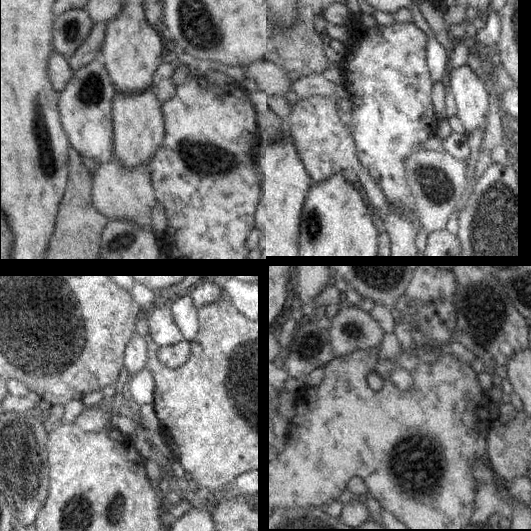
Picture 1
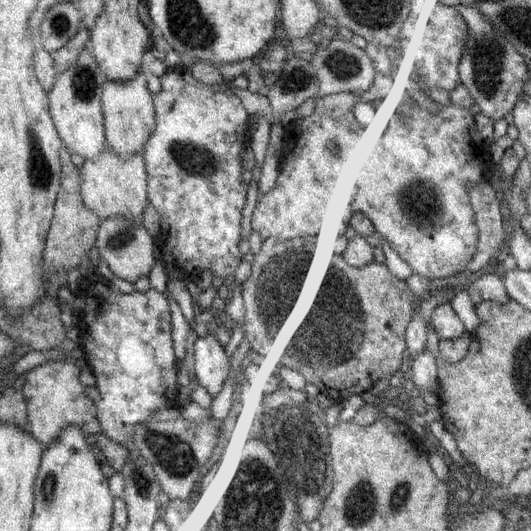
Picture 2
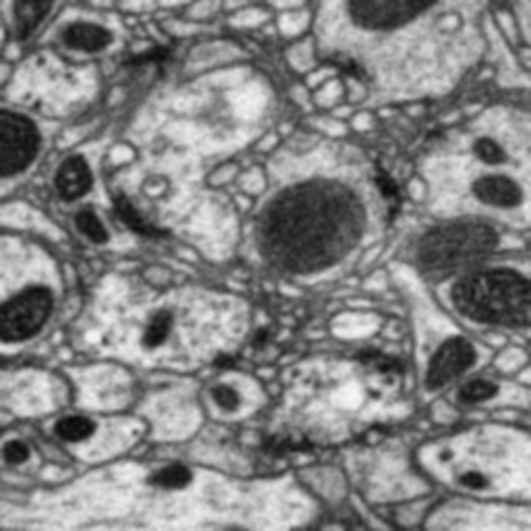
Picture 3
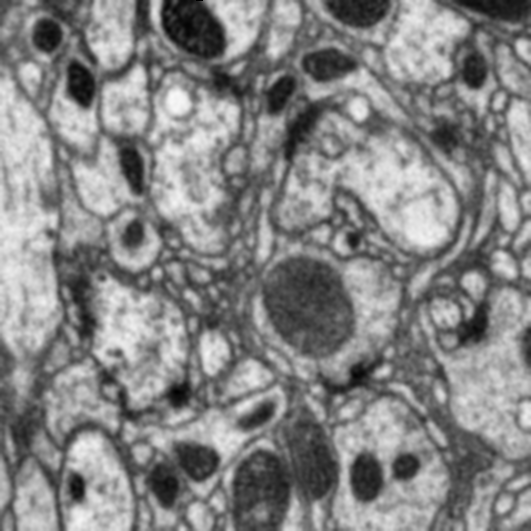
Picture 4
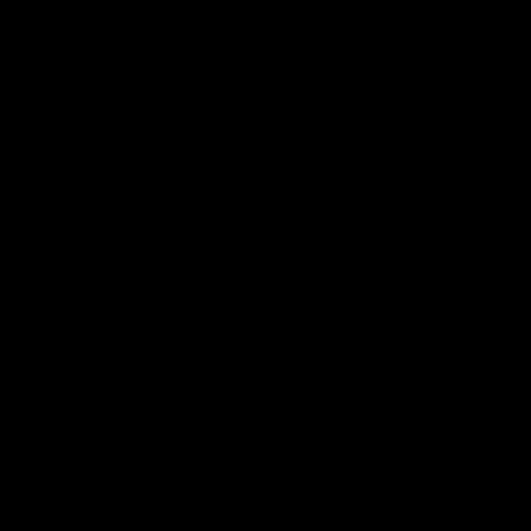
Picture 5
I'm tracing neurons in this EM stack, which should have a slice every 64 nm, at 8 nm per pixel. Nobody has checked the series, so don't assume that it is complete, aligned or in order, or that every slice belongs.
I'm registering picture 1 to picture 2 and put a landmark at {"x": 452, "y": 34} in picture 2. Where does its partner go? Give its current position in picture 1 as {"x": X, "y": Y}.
{"x": 452, "y": 295}

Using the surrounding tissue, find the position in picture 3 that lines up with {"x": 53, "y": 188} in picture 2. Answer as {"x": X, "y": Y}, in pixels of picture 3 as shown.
{"x": 182, "y": 466}

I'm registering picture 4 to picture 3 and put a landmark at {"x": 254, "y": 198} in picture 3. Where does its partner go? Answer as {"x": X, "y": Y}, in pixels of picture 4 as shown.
{"x": 331, "y": 247}

